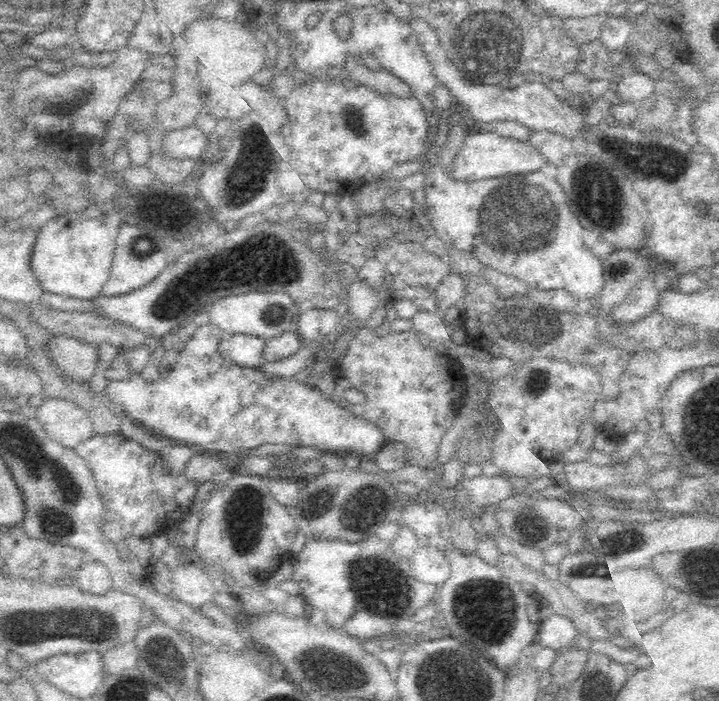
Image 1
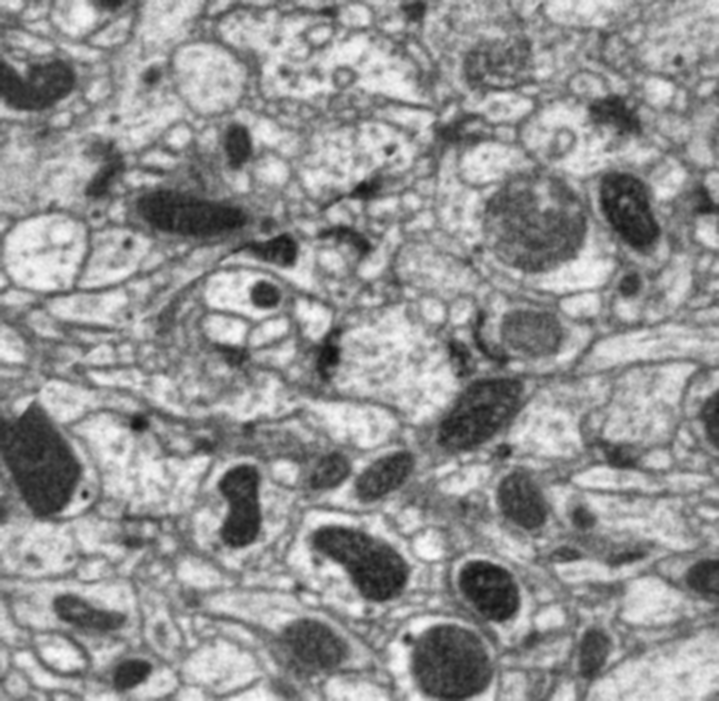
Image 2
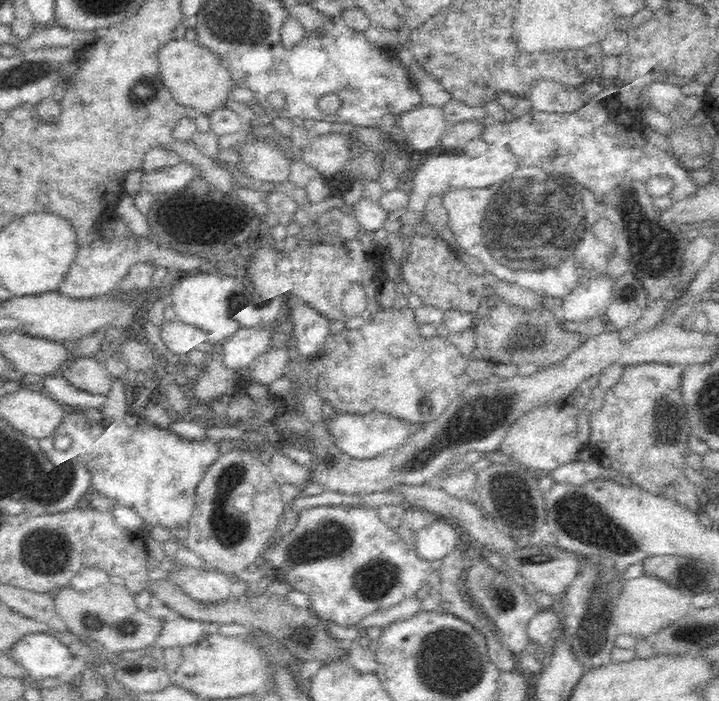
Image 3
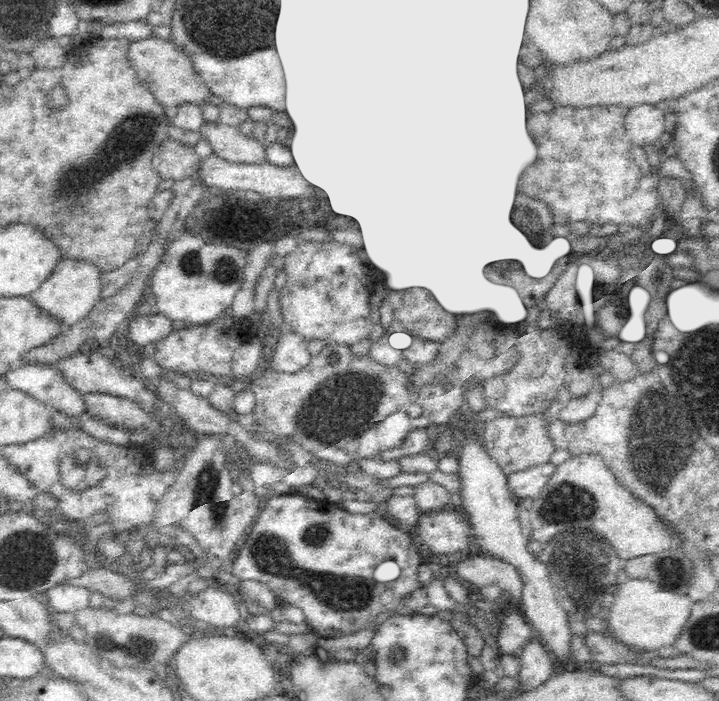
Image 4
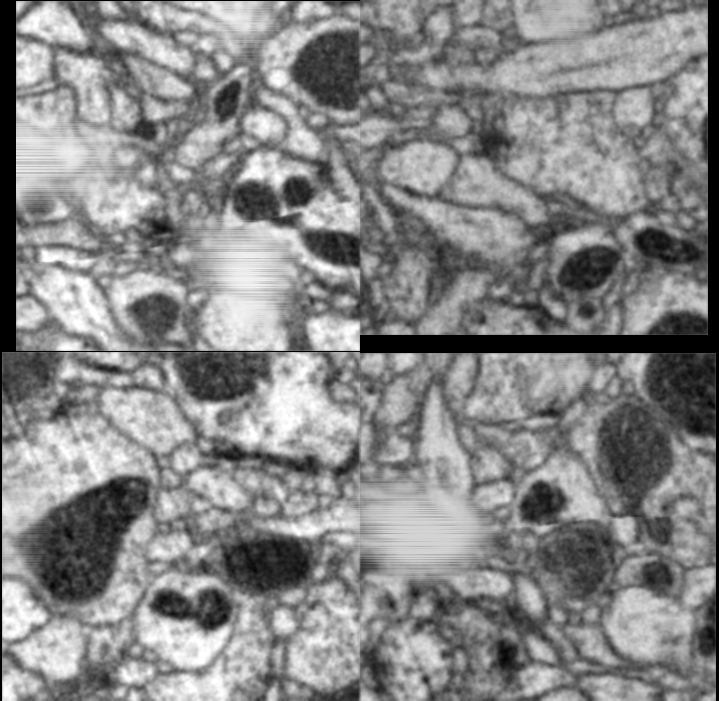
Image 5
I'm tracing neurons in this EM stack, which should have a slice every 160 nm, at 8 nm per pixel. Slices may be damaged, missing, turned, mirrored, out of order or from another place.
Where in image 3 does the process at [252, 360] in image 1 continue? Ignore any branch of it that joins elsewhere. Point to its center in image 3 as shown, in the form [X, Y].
[185, 341]

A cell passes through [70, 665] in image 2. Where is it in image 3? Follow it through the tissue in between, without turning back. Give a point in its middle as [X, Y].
[45, 657]

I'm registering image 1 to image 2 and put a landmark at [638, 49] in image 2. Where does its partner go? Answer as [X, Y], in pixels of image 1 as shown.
[620, 45]

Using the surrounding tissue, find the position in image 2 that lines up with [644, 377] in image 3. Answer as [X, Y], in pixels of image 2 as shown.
[642, 377]

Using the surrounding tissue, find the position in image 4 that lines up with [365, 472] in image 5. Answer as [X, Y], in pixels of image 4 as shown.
[388, 464]

